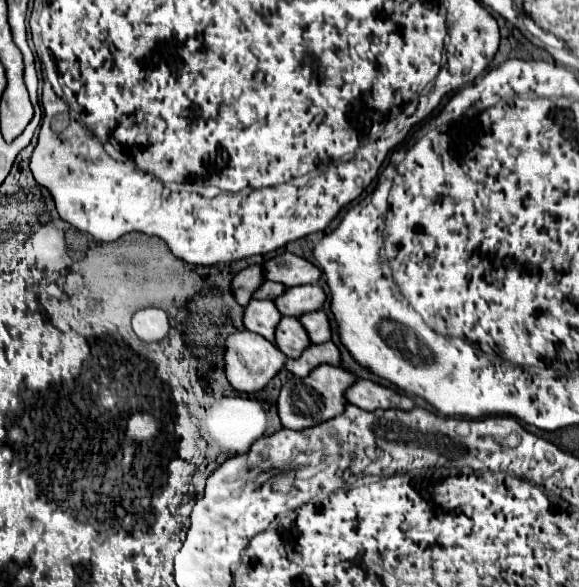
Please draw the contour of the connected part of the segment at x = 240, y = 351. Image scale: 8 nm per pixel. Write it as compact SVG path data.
M247 330L235 332L231 336L227 336L225 344L223 344L223 368L225 368L225 376L227 382L239 390L239 392L259 392L261 388L267 386L267 382L285 366L285 354L281 350L277 350L271 342L267 342L263 336L259 334L251 334Z

